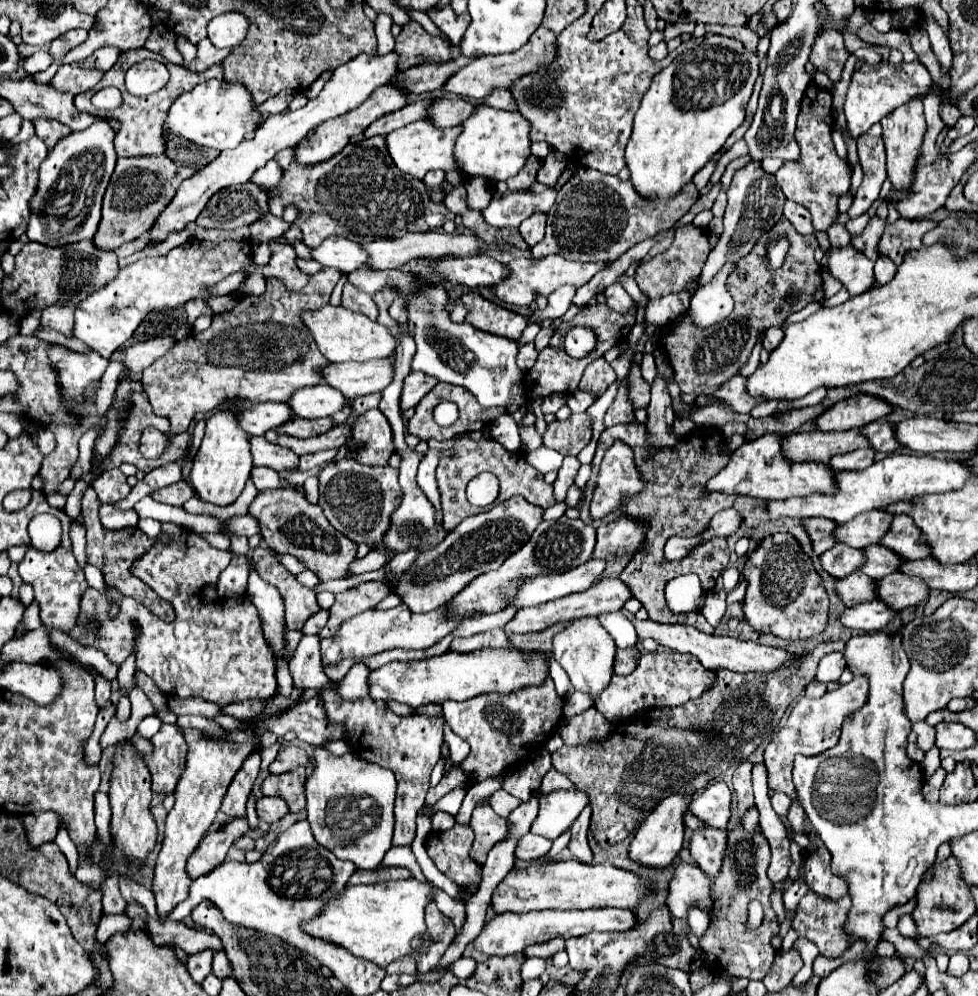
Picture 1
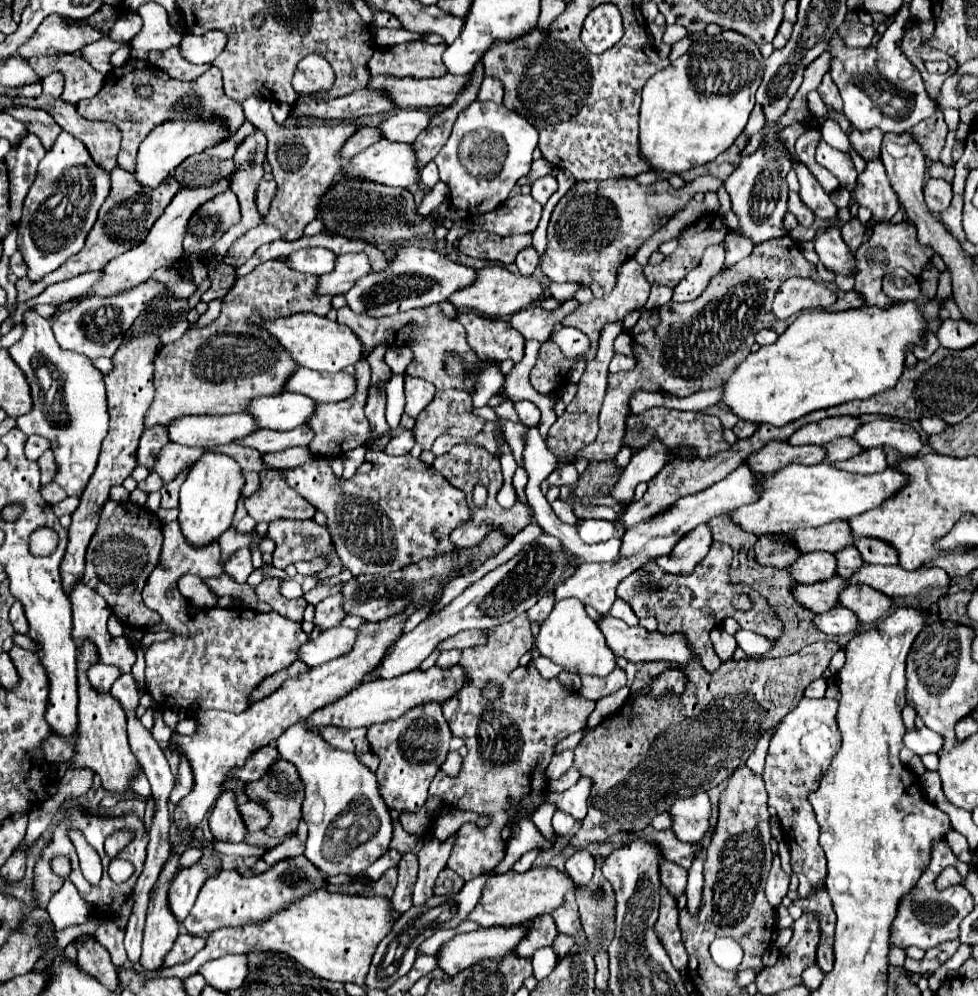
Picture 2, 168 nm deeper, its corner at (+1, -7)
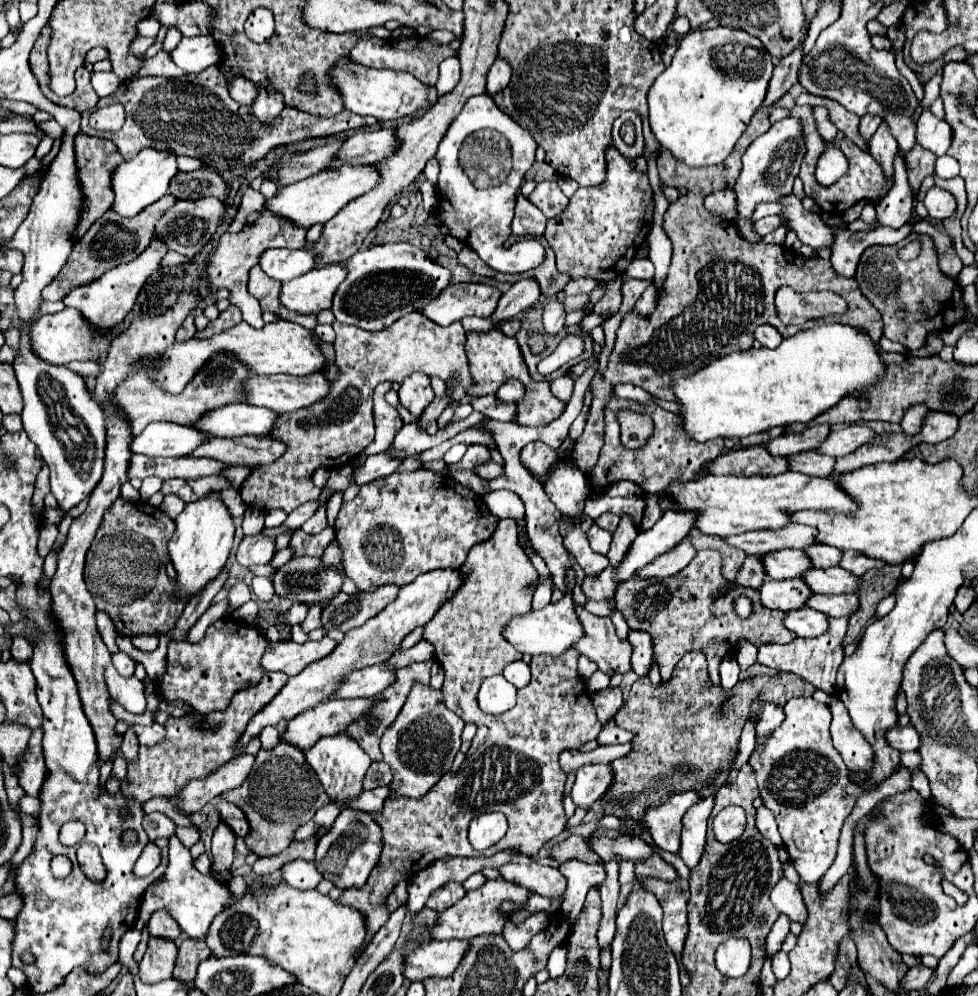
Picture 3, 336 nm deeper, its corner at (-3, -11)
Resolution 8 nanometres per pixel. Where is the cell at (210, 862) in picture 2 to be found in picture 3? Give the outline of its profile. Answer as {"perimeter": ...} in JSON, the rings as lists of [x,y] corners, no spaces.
{"perimeter":[[[154,912],[148,920],[148,936],[176,940],[180,936],[180,928],[178,928],[176,920],[172,920],[168,916],[168,912]]]}

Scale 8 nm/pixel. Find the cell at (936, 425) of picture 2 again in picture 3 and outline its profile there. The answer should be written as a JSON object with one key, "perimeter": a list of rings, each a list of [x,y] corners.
{"perimeter":[[[914,404],[914,406],[910,406],[910,408],[906,410],[902,422],[900,422],[902,430],[904,430],[906,434],[916,434],[916,432],[920,432],[920,426],[922,426],[924,416],[926,416],[924,404]]]}

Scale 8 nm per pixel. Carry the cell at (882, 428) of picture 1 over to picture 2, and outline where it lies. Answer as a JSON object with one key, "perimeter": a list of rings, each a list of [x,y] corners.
{"perimeter":[[[838,438],[824,446],[828,450],[828,462],[838,462],[856,456],[856,452],[864,452],[864,448],[854,438]]]}

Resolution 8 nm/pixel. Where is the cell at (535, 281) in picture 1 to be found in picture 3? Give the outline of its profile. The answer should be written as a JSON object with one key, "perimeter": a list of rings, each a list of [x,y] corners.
{"perimeter":[[[450,284],[430,304],[418,308],[422,316],[438,326],[448,326],[464,316],[490,316],[500,292],[486,284]]]}

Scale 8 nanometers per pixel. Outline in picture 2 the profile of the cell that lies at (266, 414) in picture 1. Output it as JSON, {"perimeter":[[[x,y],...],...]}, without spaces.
{"perimeter":[[[248,412],[228,416],[186,416],[168,426],[172,442],[200,448],[230,444],[256,430],[260,430],[260,426]]]}

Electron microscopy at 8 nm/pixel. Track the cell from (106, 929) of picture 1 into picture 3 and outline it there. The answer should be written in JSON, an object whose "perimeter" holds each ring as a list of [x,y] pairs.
{"perimeter":[[[184,940],[178,948],[178,960],[174,966],[174,978],[182,978],[182,980],[194,980],[196,978],[196,968],[202,960],[206,960],[210,956],[210,948],[206,946],[206,942],[200,940]]]}

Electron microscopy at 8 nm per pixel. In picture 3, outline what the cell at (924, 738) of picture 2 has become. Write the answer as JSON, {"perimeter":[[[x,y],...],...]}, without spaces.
{"perimeter":[[[894,726],[892,730],[886,730],[884,738],[888,746],[892,746],[898,752],[918,750],[918,744],[920,744],[920,736],[912,726]]]}

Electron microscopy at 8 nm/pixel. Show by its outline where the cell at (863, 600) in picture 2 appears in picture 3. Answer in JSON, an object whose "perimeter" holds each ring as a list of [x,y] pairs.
{"perimeter":[[[812,594],[806,602],[806,606],[838,618],[838,616],[846,616],[850,612],[858,610],[858,594],[838,594],[838,596],[824,596],[824,594]]]}

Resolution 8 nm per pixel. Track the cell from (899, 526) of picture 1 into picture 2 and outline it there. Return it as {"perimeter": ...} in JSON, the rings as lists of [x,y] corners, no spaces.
{"perimeter":[[[858,538],[854,544],[864,556],[866,564],[898,564],[898,552],[884,540],[876,538]]]}

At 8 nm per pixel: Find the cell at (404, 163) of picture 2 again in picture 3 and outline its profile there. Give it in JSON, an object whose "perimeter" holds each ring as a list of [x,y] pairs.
{"perimeter":[[[344,166],[336,172],[318,172],[310,178],[304,178],[296,184],[290,184],[288,188],[280,188],[278,194],[270,200],[264,202],[264,206],[258,212],[248,214],[246,218],[246,226],[254,224],[262,212],[270,212],[278,218],[284,218],[288,222],[292,222],[298,228],[310,228],[314,224],[324,224],[328,222],[340,208],[344,208],[344,204],[348,204],[350,200],[354,200],[356,196],[362,196],[364,192],[372,190],[372,184],[376,184],[378,180],[378,172],[372,166],[362,166],[362,168],[352,168],[352,166]]]}

